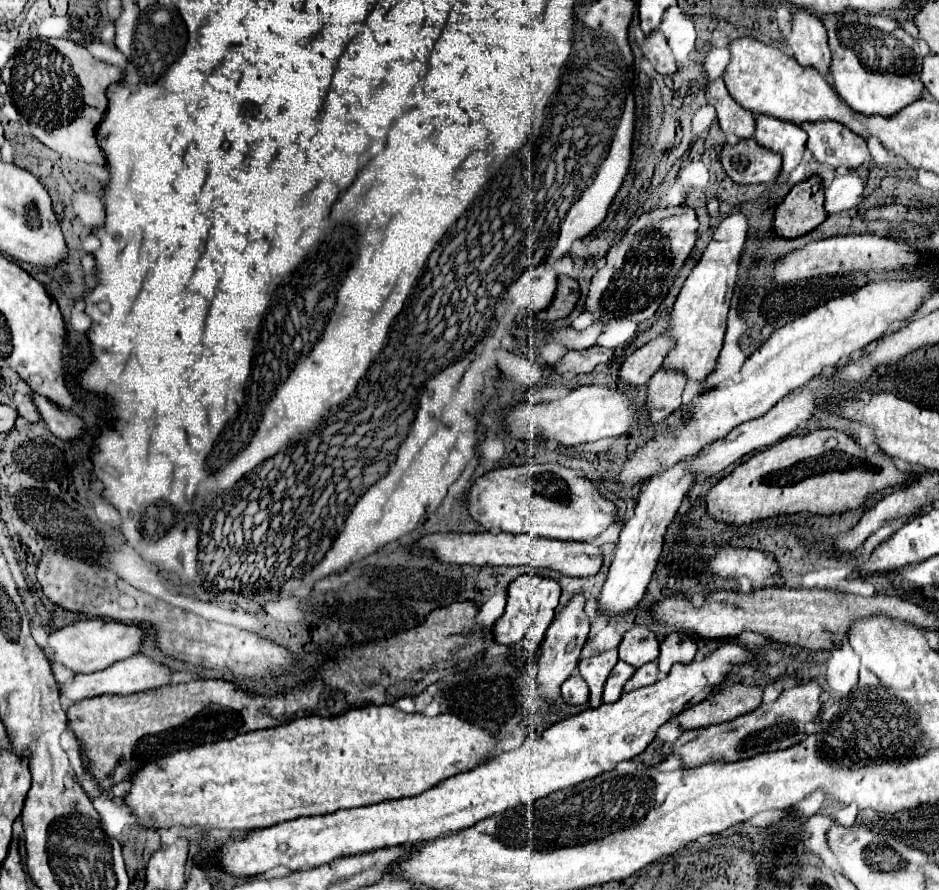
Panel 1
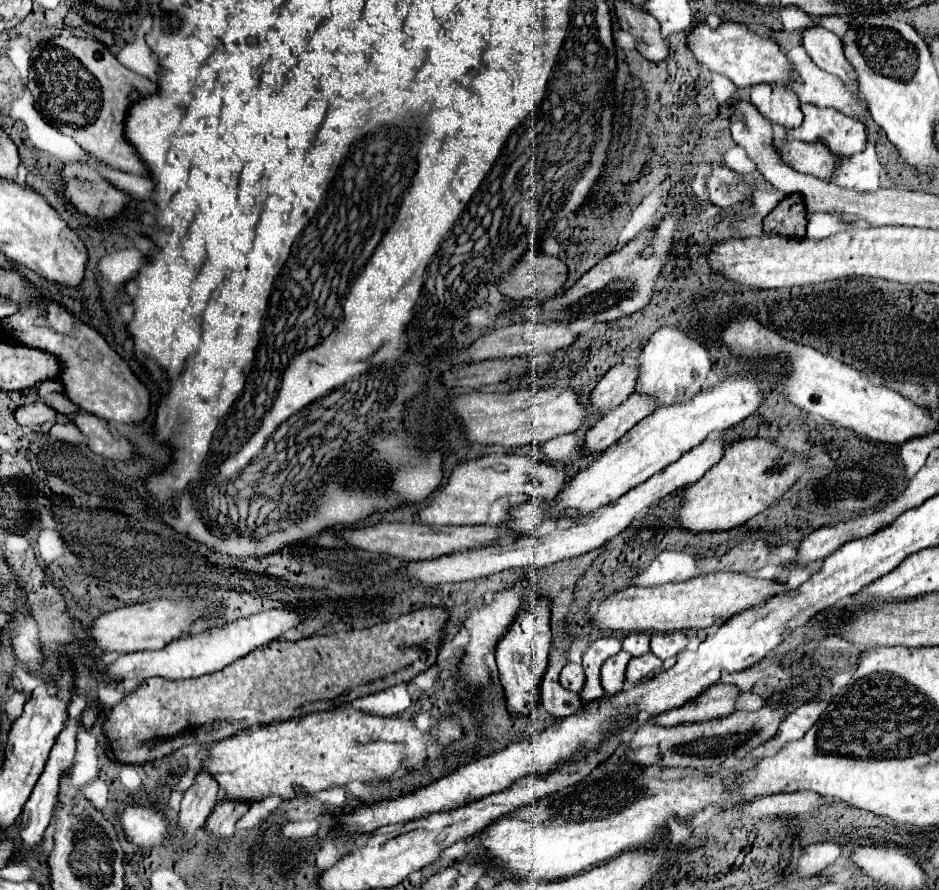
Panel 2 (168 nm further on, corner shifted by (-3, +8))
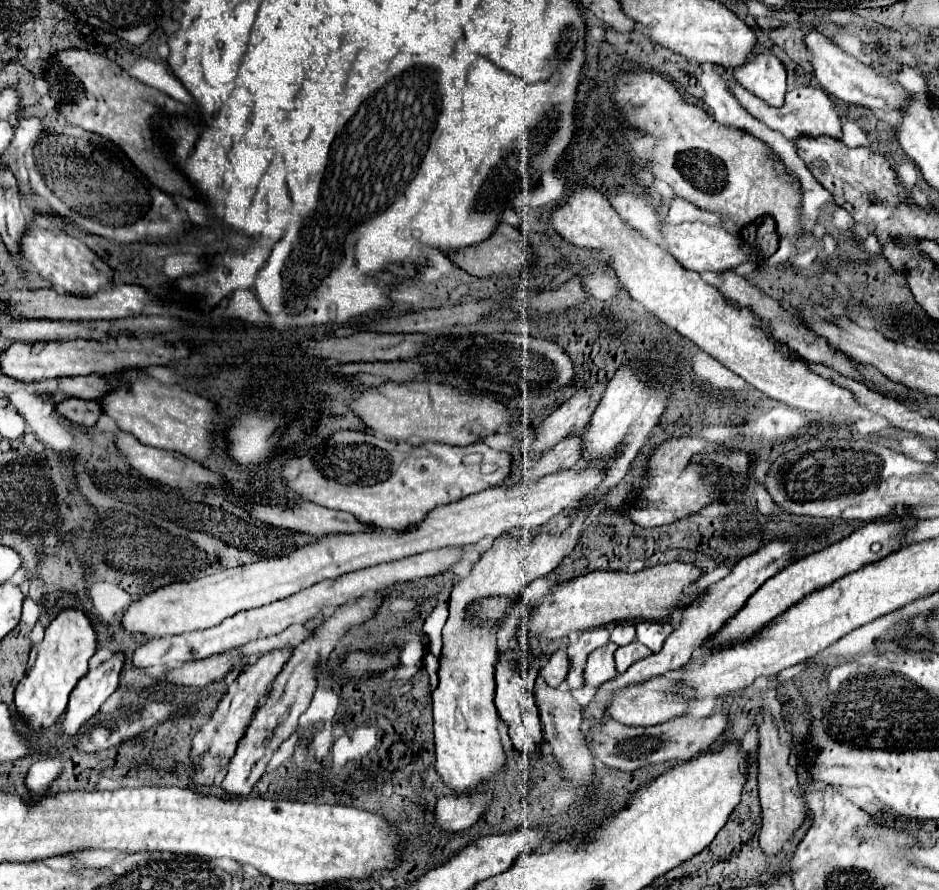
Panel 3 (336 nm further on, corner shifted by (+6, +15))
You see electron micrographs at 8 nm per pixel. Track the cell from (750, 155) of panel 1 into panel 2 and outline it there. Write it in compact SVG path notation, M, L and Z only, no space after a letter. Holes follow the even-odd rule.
M775 140L783 148L783 160L797 172L813 174L817 178L831 178L839 156L835 156L823 142L797 142L797 140Z

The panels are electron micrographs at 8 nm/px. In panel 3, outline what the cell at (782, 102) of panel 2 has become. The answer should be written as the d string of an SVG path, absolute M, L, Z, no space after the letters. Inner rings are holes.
M754 55L746 65L734 69L734 79L772 107L784 105L786 69L774 55Z

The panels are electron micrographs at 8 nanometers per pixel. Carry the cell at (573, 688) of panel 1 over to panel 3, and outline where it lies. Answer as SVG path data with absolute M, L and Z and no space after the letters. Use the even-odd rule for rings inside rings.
M558 649L556 653L552 653L552 657L548 659L548 663L540 669L540 677L542 677L550 687L558 687L558 685L566 679L568 667L570 667L570 661L568 661L566 651Z

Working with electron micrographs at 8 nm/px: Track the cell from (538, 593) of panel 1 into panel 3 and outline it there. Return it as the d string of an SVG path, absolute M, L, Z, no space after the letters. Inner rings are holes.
M502 649L500 661L496 665L496 677L494 677L496 679L496 709L508 725L508 735L510 735L514 747L528 755L538 753L538 745L542 743L540 719L538 719L536 701L534 701L534 681L538 677L534 659L536 657L530 651L526 653L522 649Z

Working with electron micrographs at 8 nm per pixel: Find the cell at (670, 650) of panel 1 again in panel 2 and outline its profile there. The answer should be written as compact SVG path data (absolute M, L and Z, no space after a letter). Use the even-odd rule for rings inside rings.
M669 632L669 634L651 634L651 652L661 658L669 660L687 646L687 636L683 632Z

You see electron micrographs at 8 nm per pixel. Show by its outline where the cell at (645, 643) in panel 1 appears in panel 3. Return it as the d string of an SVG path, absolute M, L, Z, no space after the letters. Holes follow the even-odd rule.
M622 623L622 625L616 625L612 629L610 641L616 643L616 645L620 645L620 647L632 643L634 639L636 639L636 631L634 631L634 625L630 625L630 623Z

